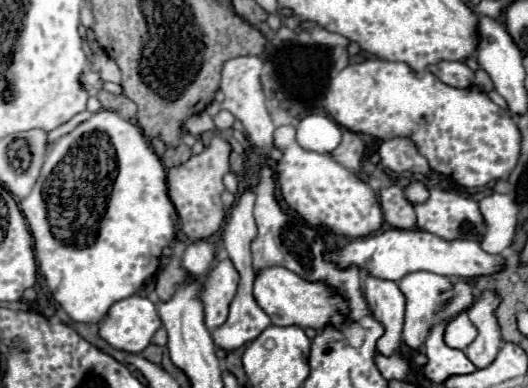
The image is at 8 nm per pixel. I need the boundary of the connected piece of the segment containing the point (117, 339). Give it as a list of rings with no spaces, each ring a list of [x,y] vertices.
[[[129,296],[125,300],[119,300],[115,302],[107,316],[99,322],[99,336],[111,344],[115,350],[123,350],[123,352],[141,352],[149,346],[153,334],[157,332],[157,328],[161,326],[161,318],[155,310],[155,304],[149,300],[149,298],[143,298],[143,296]]]

